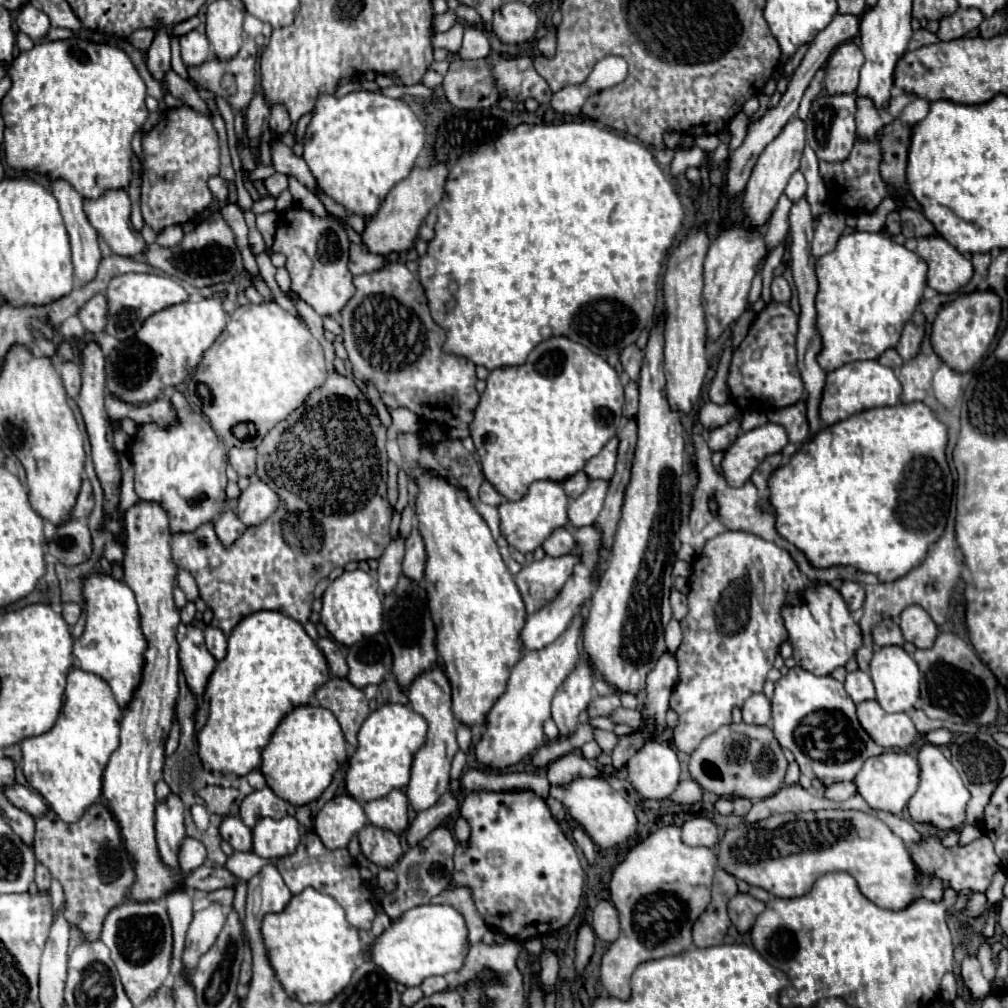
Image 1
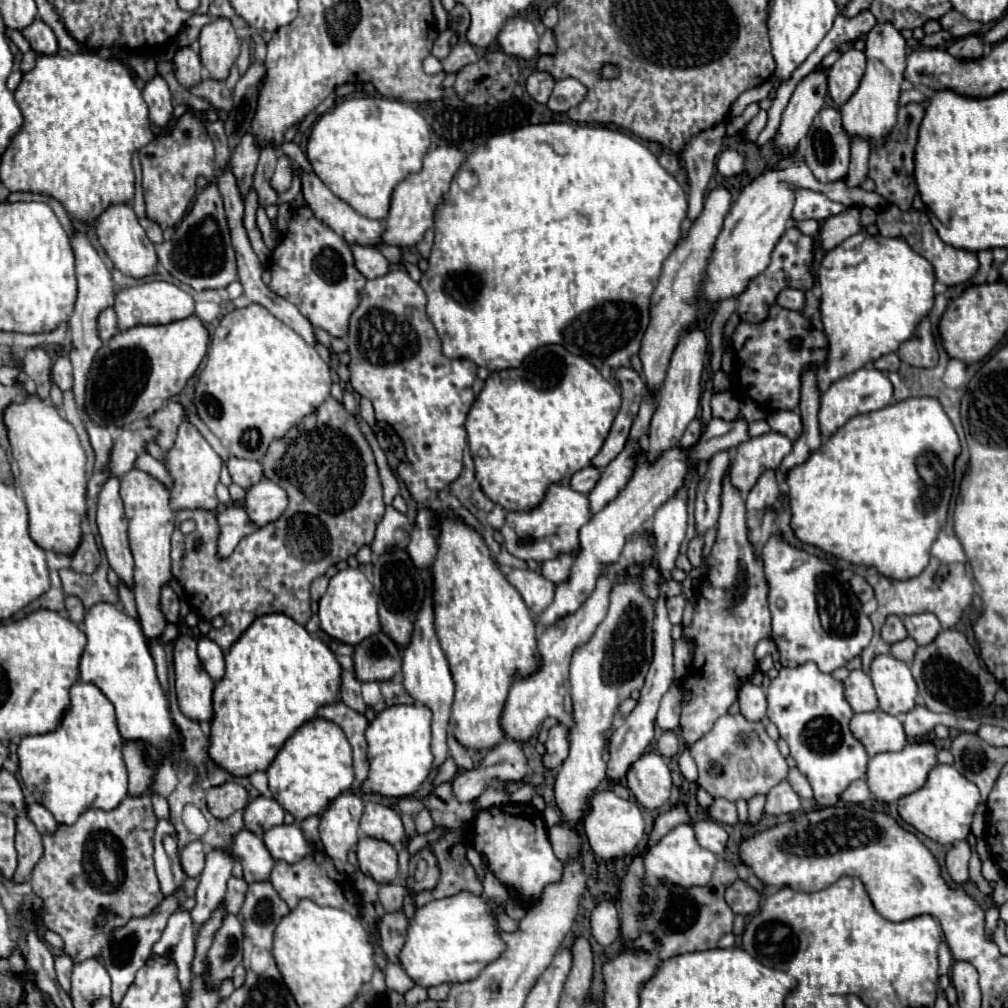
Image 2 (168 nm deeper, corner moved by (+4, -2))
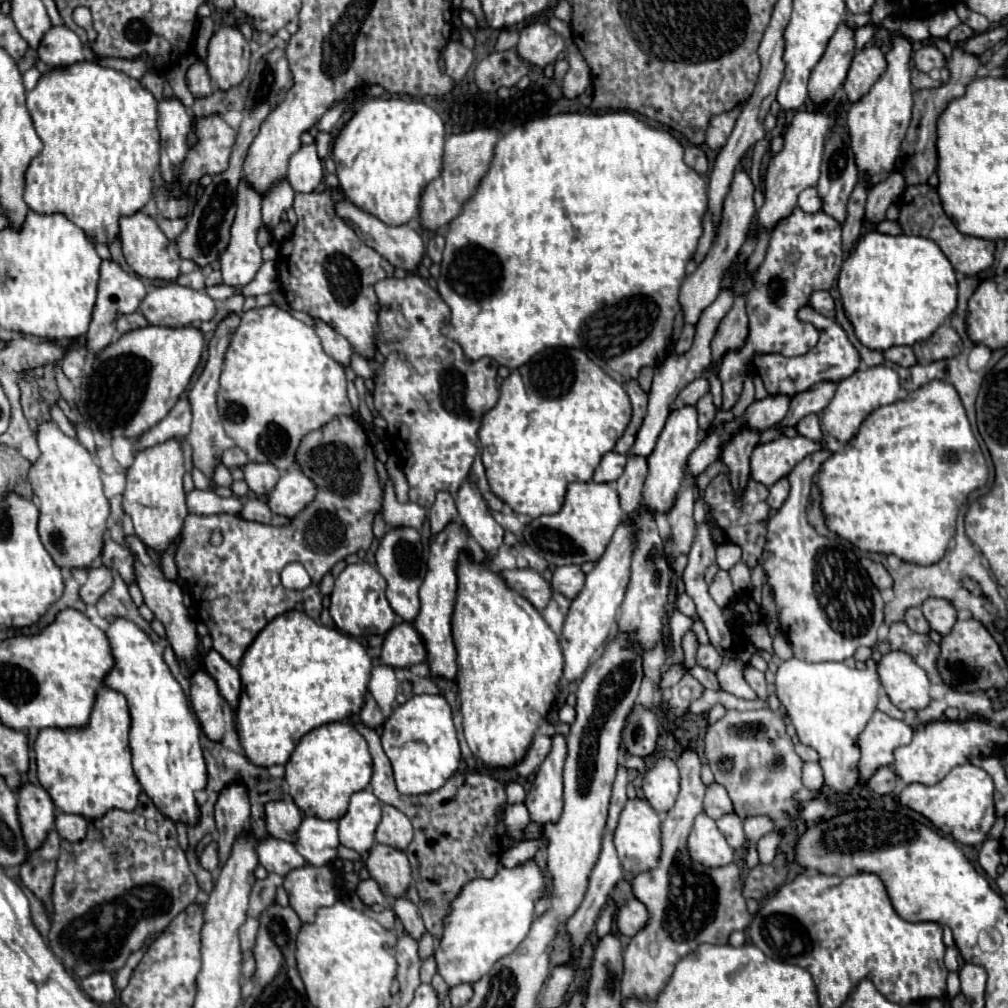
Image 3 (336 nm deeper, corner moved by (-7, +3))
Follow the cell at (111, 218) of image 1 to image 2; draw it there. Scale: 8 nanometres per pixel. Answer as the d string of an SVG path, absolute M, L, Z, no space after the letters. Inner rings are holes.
M126 203L110 205L106 211L102 211L102 215L96 219L96 235L98 235L100 245L108 253L110 261L114 263L114 267L120 269L124 275L146 277L146 275L154 273L154 265L158 261L154 245L146 237L144 229L140 227L138 217L136 217L134 209L130 209L130 205L126 205Z

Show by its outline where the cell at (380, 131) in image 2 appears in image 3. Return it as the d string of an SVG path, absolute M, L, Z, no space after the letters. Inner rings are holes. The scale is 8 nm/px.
M365 98L341 130L333 160L345 196L361 210L389 226L401 226L419 216L425 186L443 168L445 126L441 116L413 98Z

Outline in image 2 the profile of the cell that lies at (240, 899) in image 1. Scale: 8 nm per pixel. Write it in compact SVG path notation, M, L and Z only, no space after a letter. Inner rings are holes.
M248 829L238 831L232 837L228 851L232 851L232 855L242 863L246 883L269 880L274 859L258 835Z

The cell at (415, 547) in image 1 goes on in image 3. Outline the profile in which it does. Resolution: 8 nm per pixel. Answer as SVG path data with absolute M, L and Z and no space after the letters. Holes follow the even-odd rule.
M439 492L435 504L429 508L429 522L431 522L431 532L437 534L441 532L449 522L457 518L457 506L453 500L451 492Z

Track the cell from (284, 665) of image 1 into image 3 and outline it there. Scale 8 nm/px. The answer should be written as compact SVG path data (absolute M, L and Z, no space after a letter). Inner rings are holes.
M289 610L271 620L247 648L239 668L243 692L237 708L235 730L247 758L265 768L273 764L285 764L307 732L359 714L365 702L371 670L373 660L367 654L367 648L359 640L341 634L337 628L317 624L299 610Z

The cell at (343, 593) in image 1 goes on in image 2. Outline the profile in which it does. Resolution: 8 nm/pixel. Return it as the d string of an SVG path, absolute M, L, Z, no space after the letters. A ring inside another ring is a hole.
M342 569L338 571L326 589L326 593L320 599L320 629L326 631L332 639L338 639L346 645L358 645L366 637L372 637L380 631L378 621L378 607L376 607L376 595L372 589L372 583L366 579L366 575L360 569Z

